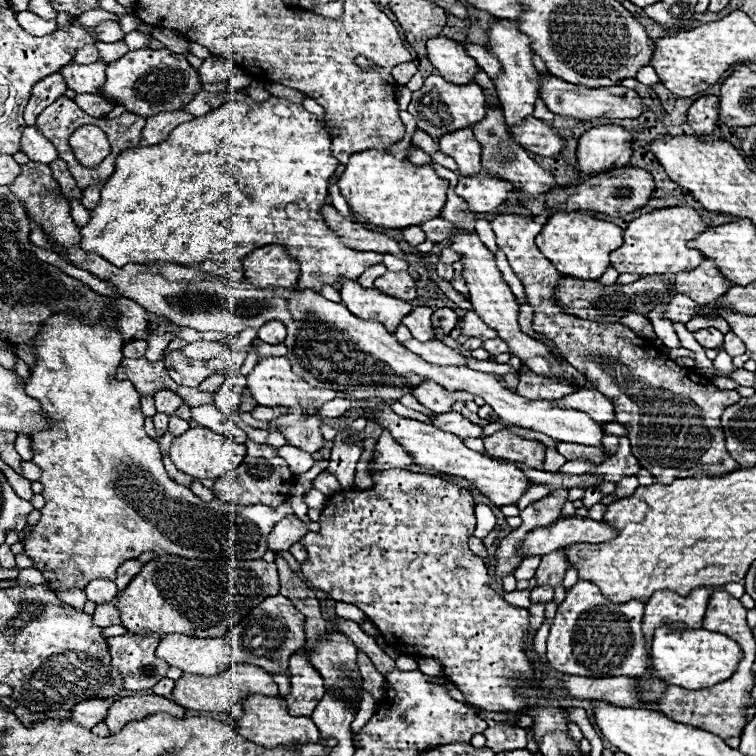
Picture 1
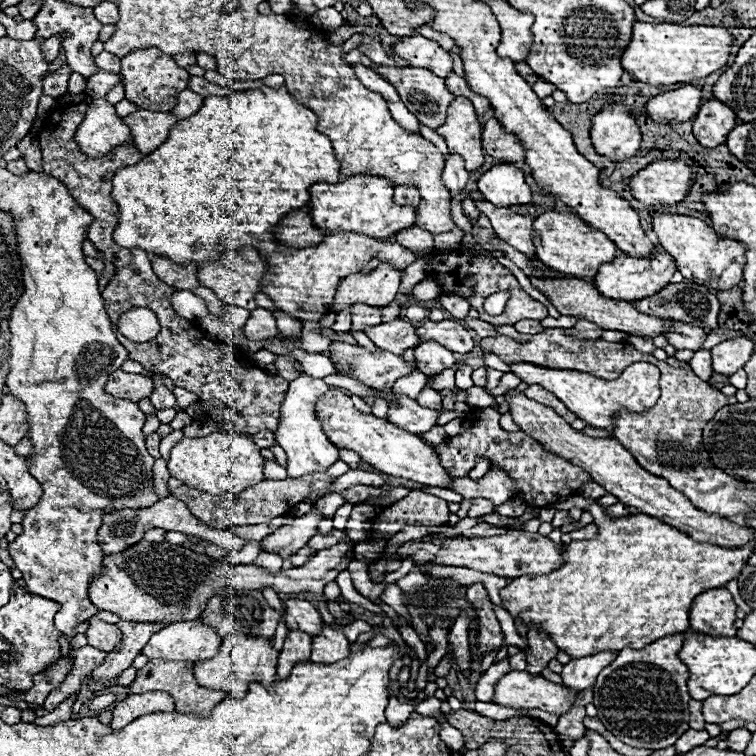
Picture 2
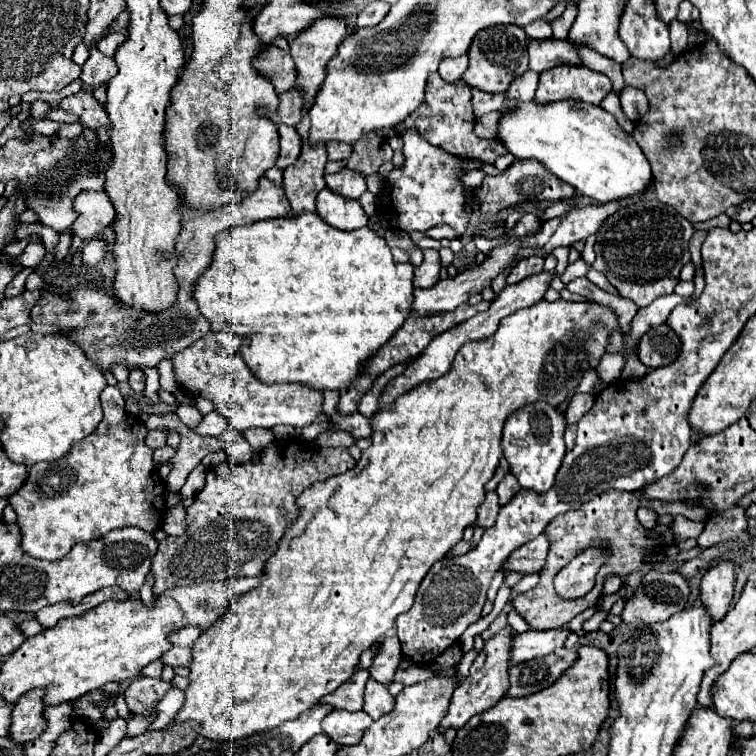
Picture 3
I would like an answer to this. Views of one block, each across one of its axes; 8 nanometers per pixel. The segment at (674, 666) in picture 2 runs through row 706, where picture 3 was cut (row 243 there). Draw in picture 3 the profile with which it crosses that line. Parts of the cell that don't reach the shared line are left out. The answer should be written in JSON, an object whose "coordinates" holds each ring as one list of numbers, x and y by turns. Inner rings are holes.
{"coordinates":[[644,198,618,208,598,228,594,268,606,274,608,282,622,298,628,298,644,308,656,298,674,292,674,286,680,280,680,268,690,262,688,240,692,234,692,224,676,214,672,206,664,206,656,198]]}

